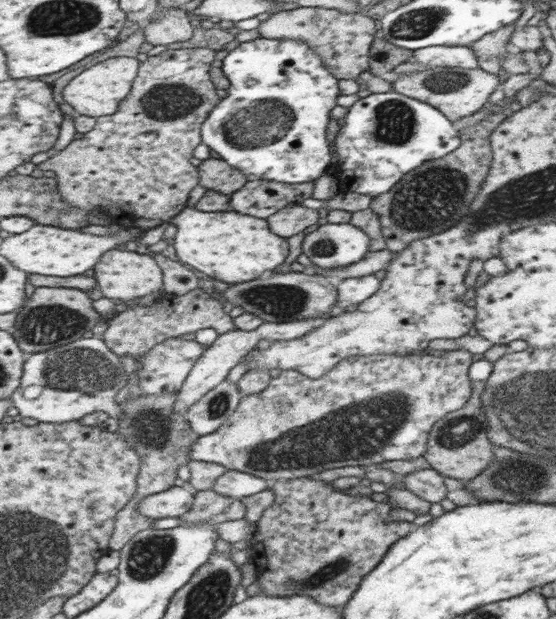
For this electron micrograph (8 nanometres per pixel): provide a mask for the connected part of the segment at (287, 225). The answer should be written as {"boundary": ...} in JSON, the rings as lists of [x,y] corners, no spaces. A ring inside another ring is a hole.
{"boundary":[[[287,205],[277,210],[275,214],[271,214],[267,220],[271,220],[271,232],[289,238],[302,230],[315,227],[318,218],[317,210],[301,205]]]}

